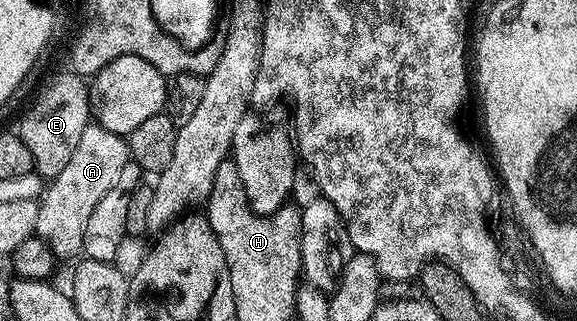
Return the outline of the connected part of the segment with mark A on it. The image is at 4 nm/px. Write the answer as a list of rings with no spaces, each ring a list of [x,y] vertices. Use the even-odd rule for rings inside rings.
[[[98,122],[88,124],[85,134],[81,134],[73,149],[73,158],[69,158],[65,170],[61,170],[61,174],[53,177],[44,187],[37,201],[39,209],[35,235],[47,244],[52,255],[56,258],[78,257],[82,253],[89,217],[93,215],[93,210],[97,210],[97,202],[101,202],[101,198],[113,190],[121,170],[125,170],[128,162],[128,141],[124,137],[105,130]]]

